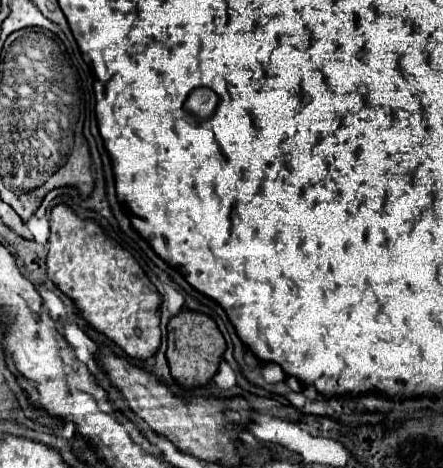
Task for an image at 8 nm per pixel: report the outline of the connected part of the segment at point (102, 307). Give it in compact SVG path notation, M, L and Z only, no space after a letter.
M68 204L54 206L46 264L48 278L76 302L88 324L112 338L128 356L146 360L158 350L162 296L136 258L110 240L98 222L78 218Z

